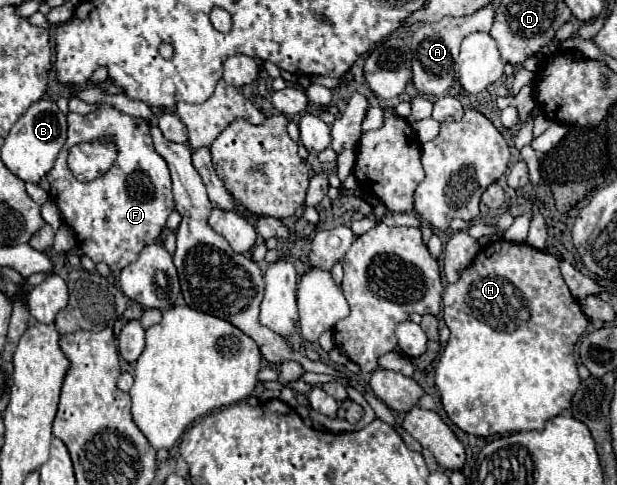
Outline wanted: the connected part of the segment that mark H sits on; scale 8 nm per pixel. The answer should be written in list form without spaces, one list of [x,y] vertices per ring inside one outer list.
[[[504,238],[496,242],[488,242],[484,248],[478,250],[472,264],[460,274],[460,280],[456,284],[448,284],[442,294],[444,304],[444,322],[450,328],[450,338],[446,342],[446,348],[436,364],[436,388],[442,398],[442,406],[460,430],[472,436],[492,436],[492,434],[508,434],[508,432],[522,432],[522,430],[542,430],[544,424],[562,414],[570,408],[570,400],[574,392],[580,386],[580,378],[576,372],[576,358],[574,358],[574,346],[580,340],[580,336],[588,328],[588,316],[582,312],[580,302],[570,294],[562,274],[560,274],[560,260],[548,252],[542,252],[538,248],[532,248],[526,242],[508,242]]]

